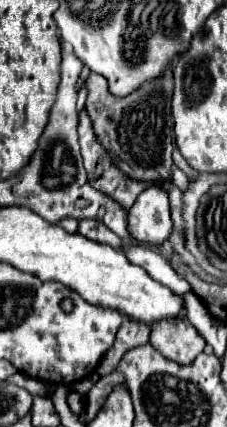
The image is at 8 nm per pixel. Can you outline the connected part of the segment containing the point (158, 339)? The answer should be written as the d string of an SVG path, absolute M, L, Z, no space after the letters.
M184 319L184 323L156 323L150 327L150 345L166 359L188 365L204 351L204 337Z

